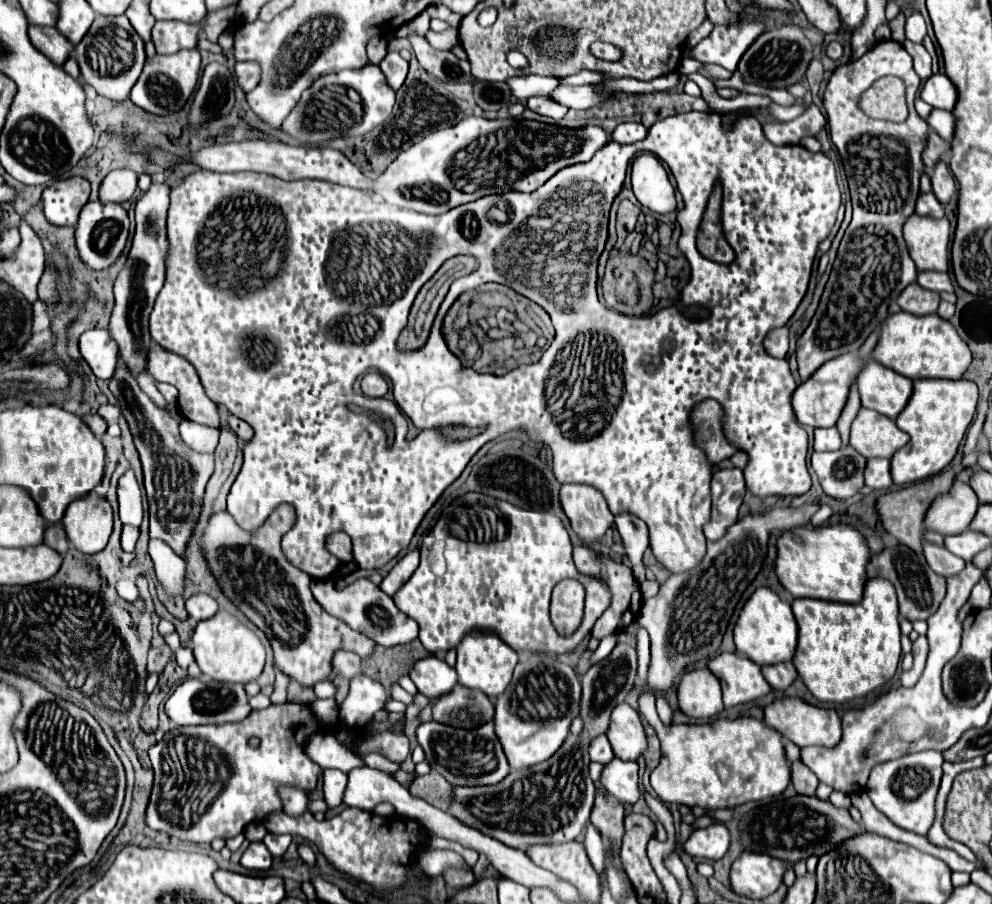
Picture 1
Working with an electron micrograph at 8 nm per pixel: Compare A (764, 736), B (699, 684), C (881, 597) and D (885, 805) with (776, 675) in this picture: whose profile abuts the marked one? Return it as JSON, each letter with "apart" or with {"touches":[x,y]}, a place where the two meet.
{"A":"apart","B":"apart","C":{"touches":[795,669]},"D":"apart"}

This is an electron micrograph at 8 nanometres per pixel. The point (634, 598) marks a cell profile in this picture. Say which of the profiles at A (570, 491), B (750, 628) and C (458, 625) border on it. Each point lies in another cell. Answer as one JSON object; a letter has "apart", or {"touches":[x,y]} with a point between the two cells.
{"A":{"touches":[587,545]},"B":"apart","C":{"touches":[595,578]}}

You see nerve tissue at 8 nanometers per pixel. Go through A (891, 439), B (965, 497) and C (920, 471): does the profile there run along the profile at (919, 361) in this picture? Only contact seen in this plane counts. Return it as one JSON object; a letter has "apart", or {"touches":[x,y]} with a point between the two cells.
{"A":"apart","B":"apart","C":{"touches":[938,378]}}

